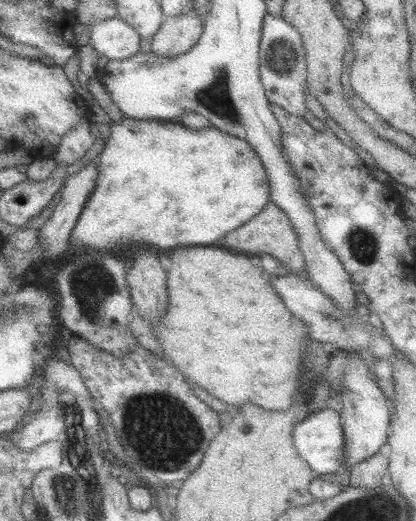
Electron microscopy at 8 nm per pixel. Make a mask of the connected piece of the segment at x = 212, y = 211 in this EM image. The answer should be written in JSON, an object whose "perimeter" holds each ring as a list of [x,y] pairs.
{"perimeter":[[[134,118],[124,119],[121,123],[114,124],[113,135],[105,143],[103,152],[95,159],[95,163],[85,166],[79,172],[71,176],[60,198],[55,203],[55,211],[46,222],[40,222],[40,245],[45,259],[59,259],[65,255],[71,247],[77,250],[76,255],[85,251],[121,251],[127,245],[148,245],[159,252],[175,251],[179,247],[189,245],[215,245],[223,243],[225,235],[231,231],[242,228],[248,221],[254,219],[266,209],[272,201],[272,191],[270,177],[266,165],[263,163],[260,153],[251,145],[250,141],[245,141],[241,137],[223,132],[223,130],[212,126],[209,129],[195,130],[186,127],[181,122],[167,122],[163,120],[137,120]]]}

